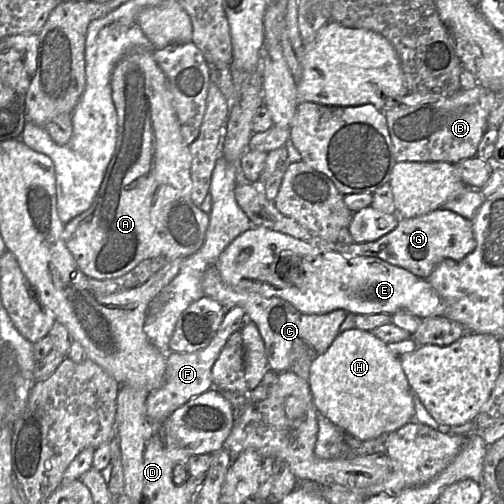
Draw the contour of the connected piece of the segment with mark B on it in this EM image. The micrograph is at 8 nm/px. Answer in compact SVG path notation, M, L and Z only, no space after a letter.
M477 84L472 89L460 89L448 96L440 94L407 94L397 99L384 115L397 162L448 162L455 164L460 160L476 156L478 145L487 127L487 117L495 101L495 92Z

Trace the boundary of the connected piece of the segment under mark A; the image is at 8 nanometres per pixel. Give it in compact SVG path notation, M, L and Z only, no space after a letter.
M130 51L115 66L111 76L112 100L117 114L115 150L91 206L69 221L63 239L81 271L98 280L119 278L139 263L154 257L186 258L203 245L209 214L191 200L191 155L184 143L173 107L173 93L152 52Z

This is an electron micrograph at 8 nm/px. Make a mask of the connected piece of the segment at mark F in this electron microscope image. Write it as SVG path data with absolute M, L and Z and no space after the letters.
M240 306L226 309L223 320L210 343L203 349L192 353L169 352L163 384L149 392L146 401L147 417L154 423L163 423L176 409L189 400L213 388L212 367L227 340L248 320L245 310Z

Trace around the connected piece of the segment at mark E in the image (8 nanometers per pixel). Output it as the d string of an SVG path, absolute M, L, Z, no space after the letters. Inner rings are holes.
M264 226L254 227L236 237L220 254L214 266L227 284L265 297L282 298L303 314L325 314L336 309L360 315L381 313L392 315L405 311L423 319L442 316L444 313L443 301L430 283L402 267L376 257L346 257L338 252L322 250L305 241ZM281 259L289 259L298 266L301 269L301 276L293 281L279 276L276 273L276 265Z

